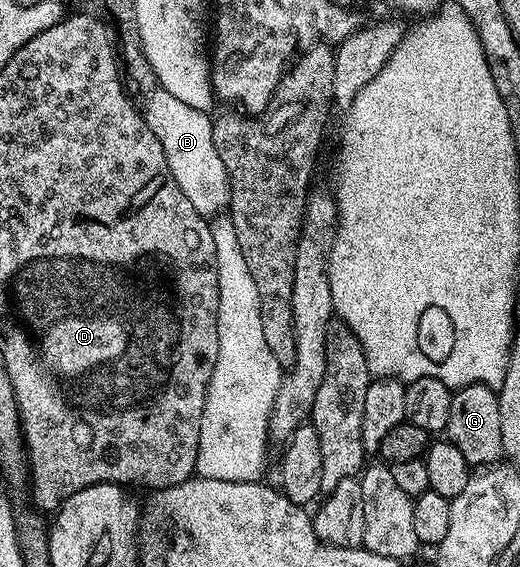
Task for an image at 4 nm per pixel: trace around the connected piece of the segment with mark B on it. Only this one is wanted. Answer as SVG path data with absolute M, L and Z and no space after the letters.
M161 88L150 91L146 98L147 107L142 107L142 116L153 136L161 140L161 148L165 152L169 172L173 180L177 180L177 188L185 192L189 204L197 208L201 217L210 220L222 215L228 209L231 193L225 164L221 164L221 156L217 156L217 148L213 148L212 115L205 110L189 108L189 104L177 100L177 96L169 96L169 92Z

